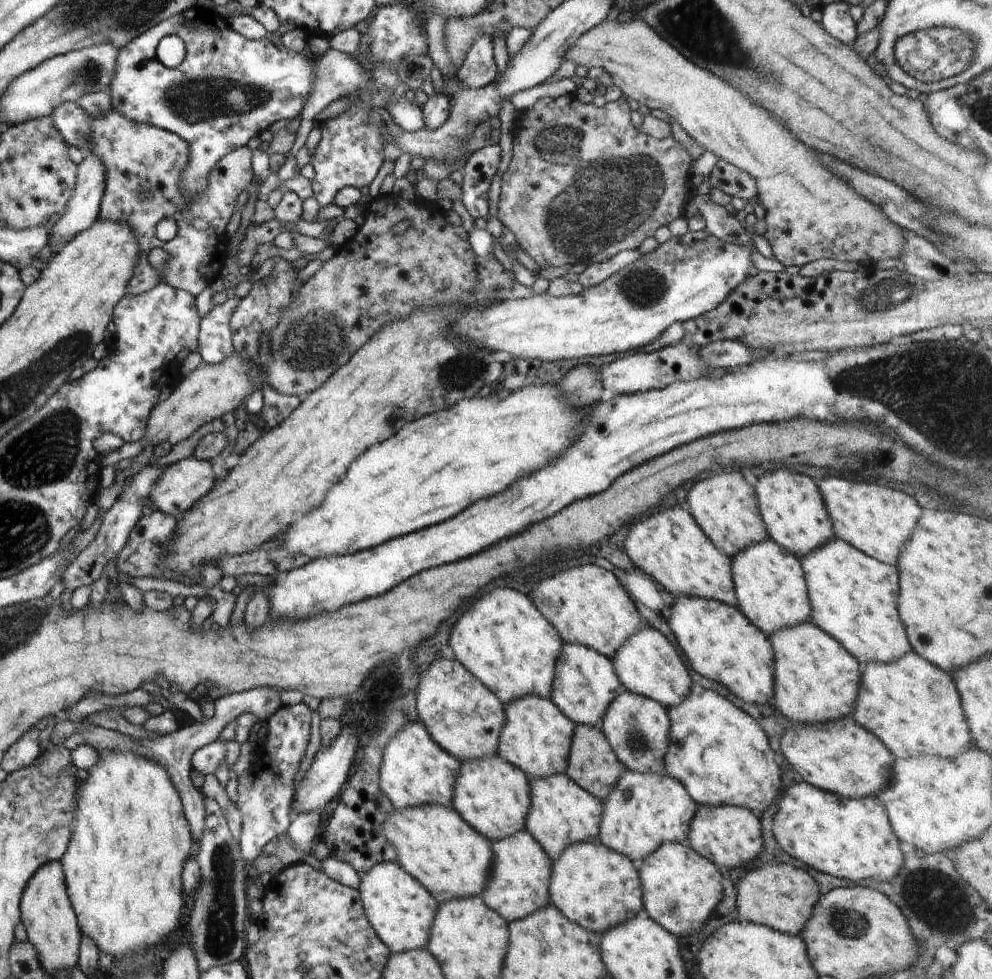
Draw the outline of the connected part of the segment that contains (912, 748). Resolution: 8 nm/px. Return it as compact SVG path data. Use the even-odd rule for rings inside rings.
M914 652L906 653L893 663L862 665L861 686L852 715L860 726L880 739L896 759L907 759L916 755L955 759L972 748L972 734L952 676Z

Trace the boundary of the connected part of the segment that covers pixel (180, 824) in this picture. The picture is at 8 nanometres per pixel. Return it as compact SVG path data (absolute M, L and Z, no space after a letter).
M109 750L107 756L100 756L99 762L92 769L88 770L88 777L84 781L79 795L81 798L77 802L73 838L70 840L69 848L66 849L65 856L61 858L60 862L64 867L69 897L72 899L73 909L77 913L82 932L85 932L92 938L102 952L108 952L117 958L130 956L130 954L134 954L138 950L146 950L146 948L158 946L168 936L172 936L173 943L175 936L183 928L180 917L182 916L182 908L184 908L185 902L182 901L183 884L181 876L186 861L191 857L190 850L192 850L194 840L187 818L184 816L181 798L170 780L169 774L163 766L147 759L145 756L136 755L132 751L124 751L122 753L121 751L114 752Z

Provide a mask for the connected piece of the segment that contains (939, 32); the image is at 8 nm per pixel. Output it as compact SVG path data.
M932 27L900 37L895 44L893 55L906 74L923 83L933 83L960 74L973 59L971 38L952 27Z

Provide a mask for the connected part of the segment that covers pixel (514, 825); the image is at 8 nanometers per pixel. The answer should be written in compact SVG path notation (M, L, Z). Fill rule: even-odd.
M498 754L462 762L459 778L456 780L452 808L468 824L474 828L482 837L489 842L500 841L516 832L525 829L525 823L531 808L530 780L522 770L502 760Z

